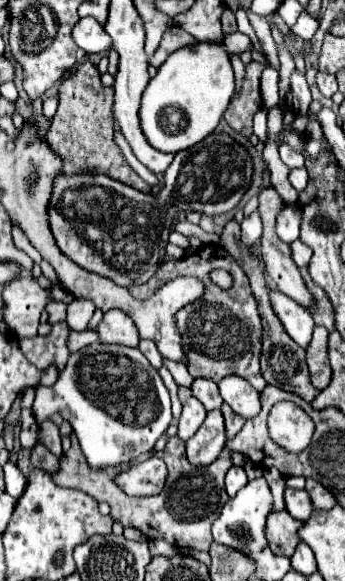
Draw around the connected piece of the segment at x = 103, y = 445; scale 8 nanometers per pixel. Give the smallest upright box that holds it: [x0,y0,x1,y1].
[33,342,171,470]

